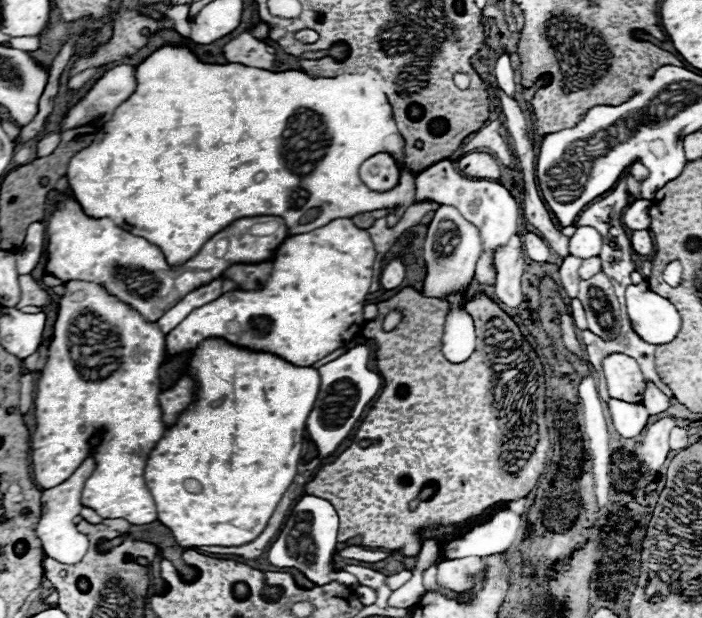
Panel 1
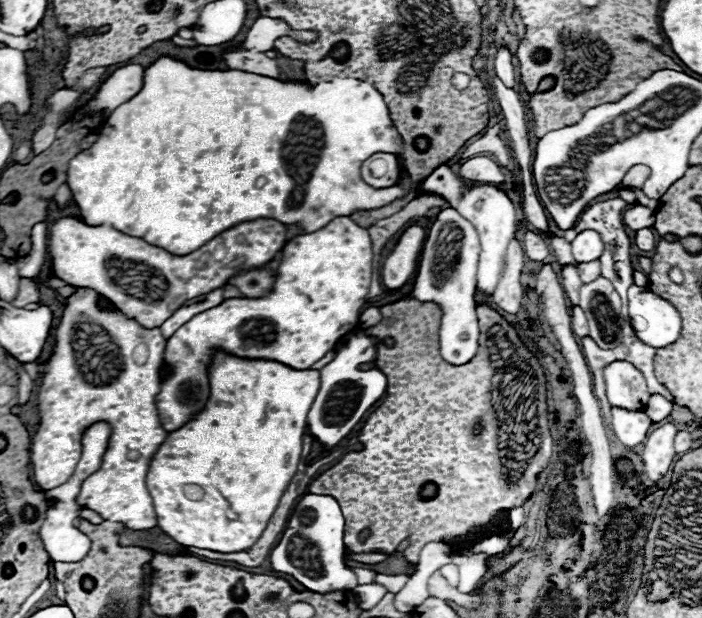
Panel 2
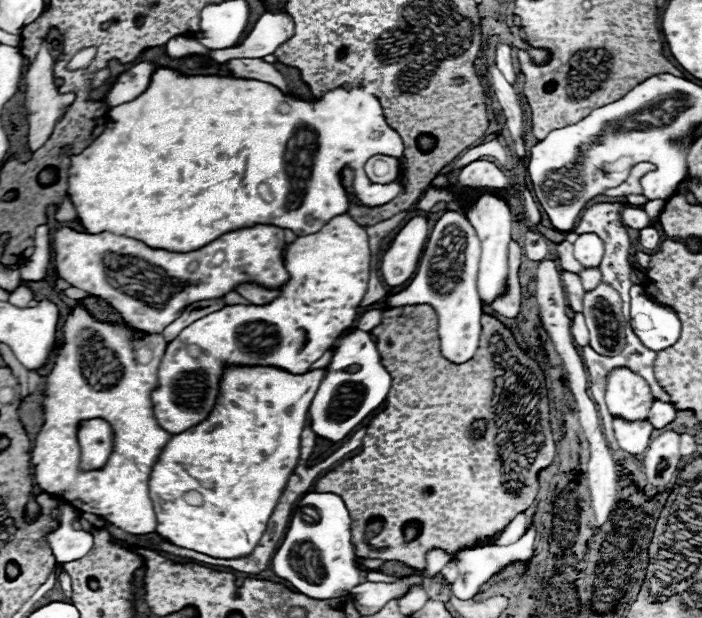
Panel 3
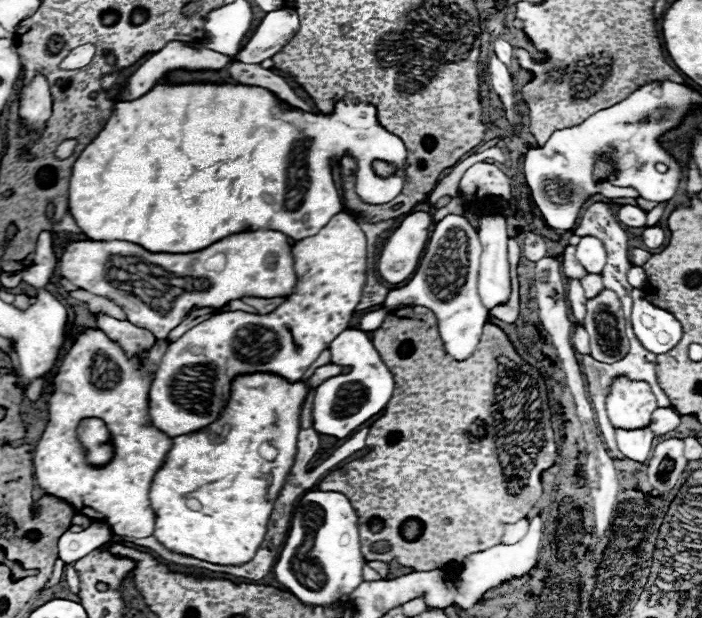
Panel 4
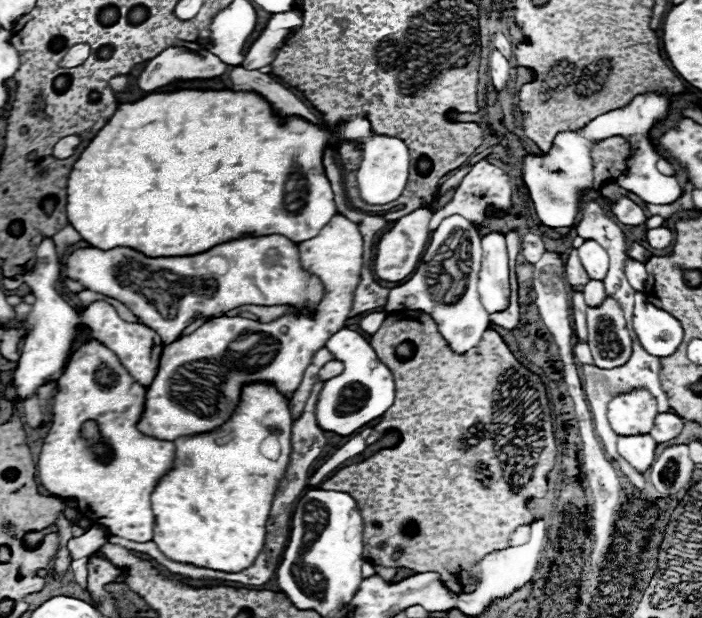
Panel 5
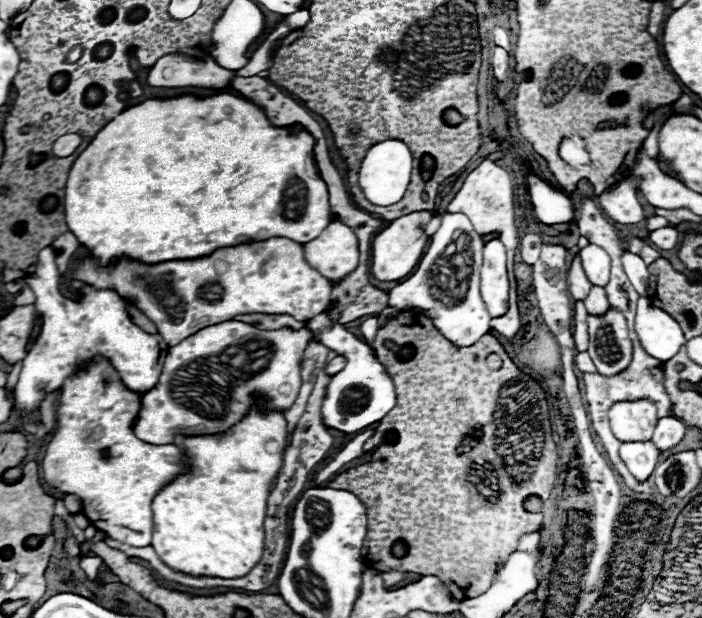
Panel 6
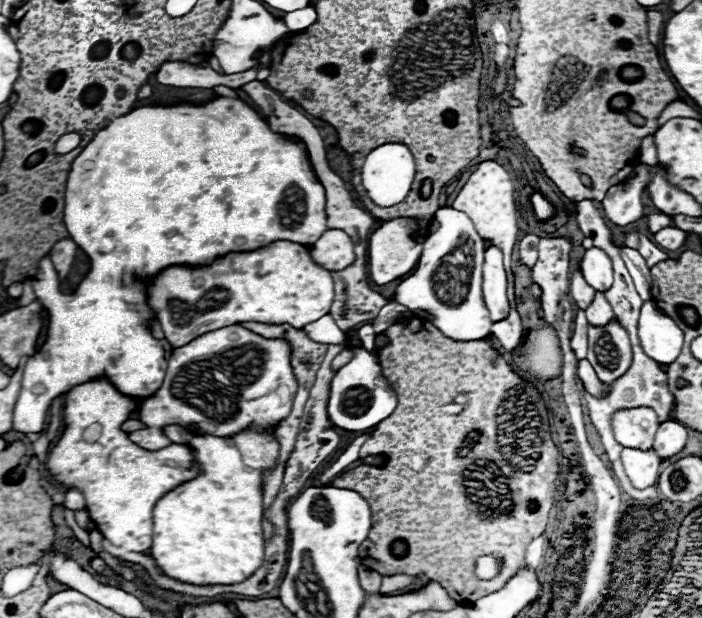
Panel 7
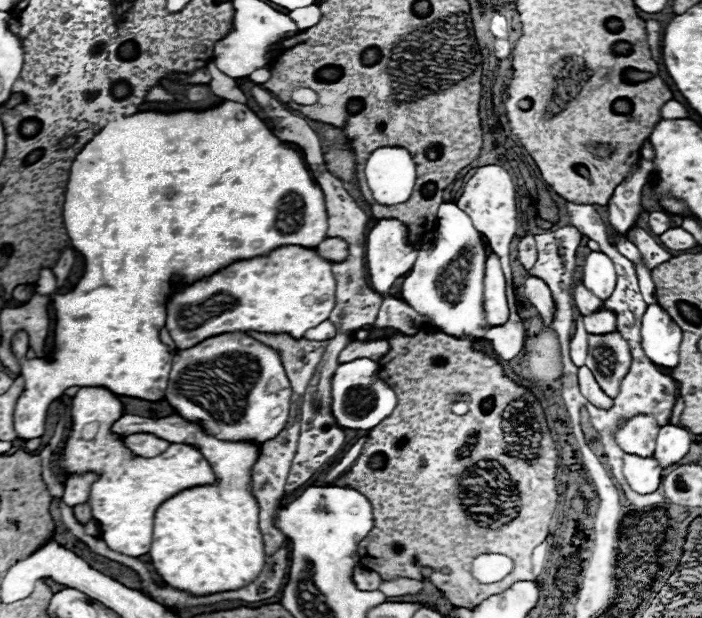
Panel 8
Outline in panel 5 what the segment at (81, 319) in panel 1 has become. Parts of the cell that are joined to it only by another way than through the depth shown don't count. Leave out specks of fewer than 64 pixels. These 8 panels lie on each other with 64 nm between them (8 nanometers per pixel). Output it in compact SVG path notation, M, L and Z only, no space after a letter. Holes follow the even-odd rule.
M98 340L82 342L70 356L64 374L58 378L58 392L52 406L52 424L44 438L42 450L38 454L38 480L40 484L60 498L72 498L78 504L82 516L92 520L92 524L104 526L112 536L120 536L134 542L148 542L154 534L154 512L150 508L150 494L156 482L172 468L174 442L156 440L144 436L136 426L144 412L146 386L132 380L130 372L122 366L120 358ZM86 420L96 420L104 442L108 444L110 458L100 462L90 450L90 444L80 436L80 426Z

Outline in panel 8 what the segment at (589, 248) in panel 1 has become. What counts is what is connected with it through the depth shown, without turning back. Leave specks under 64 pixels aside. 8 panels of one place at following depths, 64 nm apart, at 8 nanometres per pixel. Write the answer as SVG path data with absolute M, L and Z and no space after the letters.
M590 252L582 266L582 282L600 300L606 300L616 286L616 272L612 260L604 252Z

